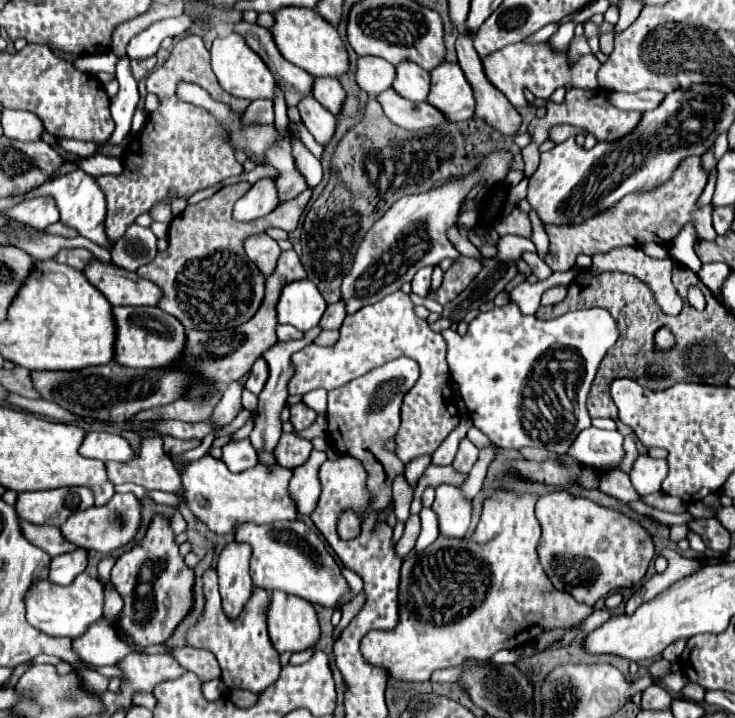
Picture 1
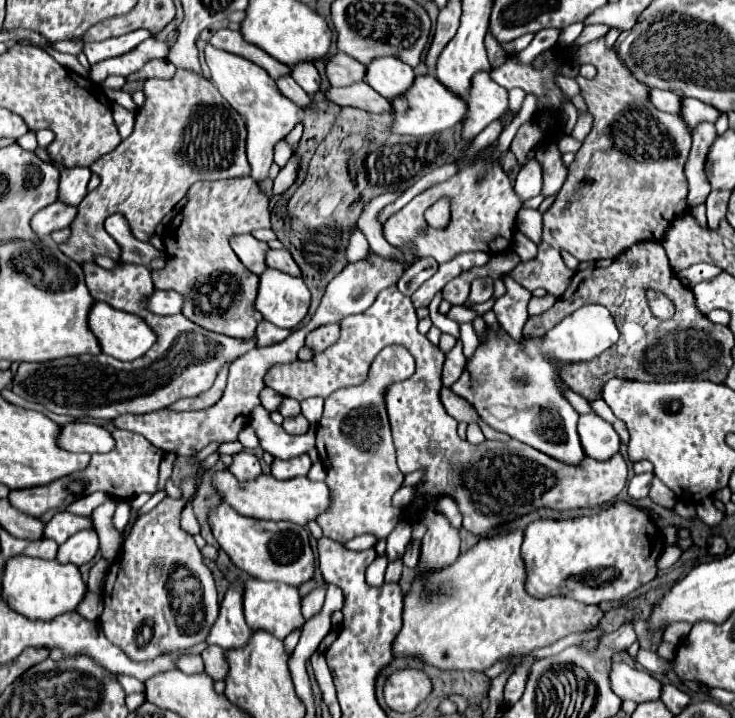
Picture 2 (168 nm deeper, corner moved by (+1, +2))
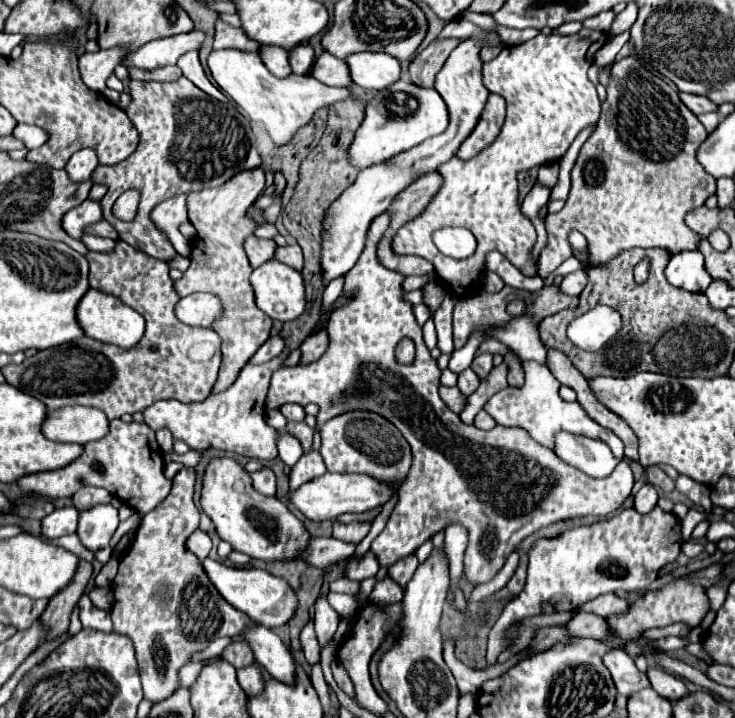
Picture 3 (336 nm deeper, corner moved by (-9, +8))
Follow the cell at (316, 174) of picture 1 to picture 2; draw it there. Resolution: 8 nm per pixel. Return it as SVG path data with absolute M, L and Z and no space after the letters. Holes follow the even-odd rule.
M292 156L290 162L288 162L288 166L284 170L280 170L280 174L276 176L276 180L273 181L272 190L274 196L282 194L286 188L290 188L294 184L294 180L296 180L296 166L298 166L296 162L298 162L298 158Z

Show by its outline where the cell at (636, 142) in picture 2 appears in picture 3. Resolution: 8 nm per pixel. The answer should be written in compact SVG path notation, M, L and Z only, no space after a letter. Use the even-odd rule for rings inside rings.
M628 56L628 58L622 58L618 62L614 62L612 66L612 76L610 76L610 84L608 84L608 98L606 102L602 104L602 116L598 120L598 128L594 130L594 134L584 142L580 154L578 154L578 160L572 168L572 186L570 186L570 196L564 204L564 208L556 214L548 214L546 216L546 224L550 224L550 228L546 228L546 232L566 232L566 236L572 232L572 230L578 230L586 236L588 240L588 254L590 254L590 260L592 264L604 264L612 258L616 258L620 252L624 250L632 250L632 248L650 248L650 246L662 246L662 248L668 248L672 254L674 252L680 252L680 250L696 250L696 244L698 244L698 236L694 236L694 232L690 232L690 228L686 228L684 224L684 216L692 210L692 208L698 208L706 202L708 196L712 196L716 192L716 180L702 168L702 164L698 162L696 158L696 152L702 144L702 140L708 138L708 132L706 128L702 126L702 122L680 102L678 98L678 90L670 84L666 84L662 78L658 78L656 74L648 72L636 58Z

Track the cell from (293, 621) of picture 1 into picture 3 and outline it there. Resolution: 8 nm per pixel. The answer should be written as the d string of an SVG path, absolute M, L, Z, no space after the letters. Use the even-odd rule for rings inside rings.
M204 558L202 566L206 568L206 574L210 576L210 580L218 588L218 592L226 598L226 602L230 602L240 612L248 614L252 620L264 624L266 628L280 628L296 616L298 596L284 578L278 578L260 568L242 568L242 570L230 568L230 566L224 566L210 558Z

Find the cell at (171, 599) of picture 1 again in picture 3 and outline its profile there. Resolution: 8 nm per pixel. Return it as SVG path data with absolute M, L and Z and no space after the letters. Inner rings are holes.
M182 468L172 478L172 484L166 500L144 516L112 582L116 598L110 610L114 632L134 642L144 698L150 702L164 700L176 690L178 668L188 662L190 654L204 650L214 638L242 634L252 622L244 612L222 600L222 594L206 576L200 558L186 546L200 522L200 512L194 504L196 470Z

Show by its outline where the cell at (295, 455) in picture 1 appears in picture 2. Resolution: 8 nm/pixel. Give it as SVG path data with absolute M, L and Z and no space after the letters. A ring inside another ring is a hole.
M300 454L290 460L274 460L272 464L272 476L276 480L290 480L296 476L306 476L312 466L312 460L308 454Z

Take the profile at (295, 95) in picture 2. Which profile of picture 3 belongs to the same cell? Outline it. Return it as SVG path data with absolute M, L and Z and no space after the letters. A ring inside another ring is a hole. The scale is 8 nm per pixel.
M262 46L260 50L260 58L266 64L266 68L278 76L278 78L288 78L292 74L290 62L288 62L288 52L282 48L270 48L270 46Z

